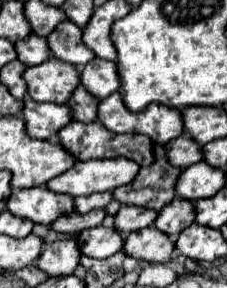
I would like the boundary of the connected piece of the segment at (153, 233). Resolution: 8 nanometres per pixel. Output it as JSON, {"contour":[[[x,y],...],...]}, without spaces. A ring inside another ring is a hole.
{"contour":[[[155,225],[145,227],[141,231],[133,231],[125,239],[125,253],[137,259],[145,259],[149,263],[169,263],[173,259],[175,243],[163,235]]]}

